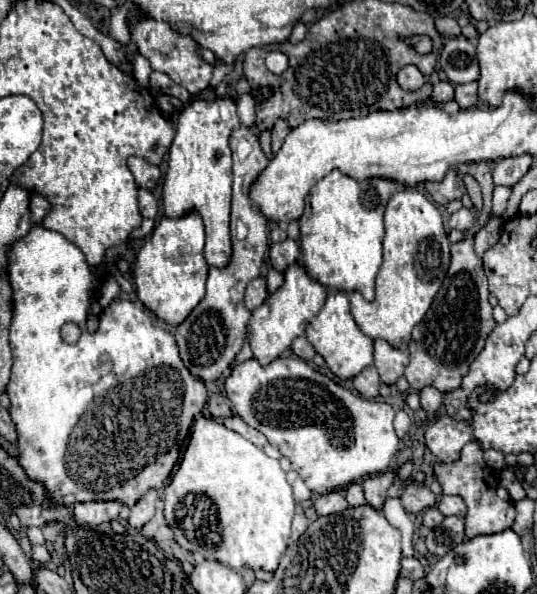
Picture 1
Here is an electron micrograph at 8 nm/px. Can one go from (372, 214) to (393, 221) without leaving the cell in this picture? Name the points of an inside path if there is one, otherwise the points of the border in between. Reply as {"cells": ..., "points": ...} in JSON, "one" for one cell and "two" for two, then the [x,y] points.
{"cells":"two","points":[[373,298],[375,297],[375,279],[383,262],[384,212],[388,200],[395,194],[395,191],[399,190]]}

